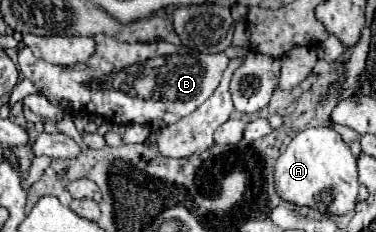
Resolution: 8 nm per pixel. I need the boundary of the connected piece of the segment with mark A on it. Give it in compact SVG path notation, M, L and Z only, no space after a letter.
M313 127L297 133L275 163L277 195L297 207L311 207L325 215L347 215L357 203L357 159L333 127Z

